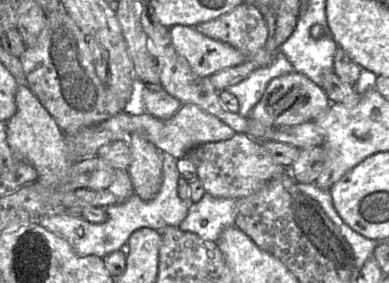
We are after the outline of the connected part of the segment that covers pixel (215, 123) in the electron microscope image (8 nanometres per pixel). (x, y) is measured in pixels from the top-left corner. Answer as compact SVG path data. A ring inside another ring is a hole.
M182 104L179 110L168 119L159 119L148 113L131 115L124 111L99 123L115 135L116 140L124 140L130 144L130 137L138 133L154 144L162 153L168 153L176 159L185 157L189 151L203 143L228 140L237 132L218 117L204 111L195 104Z

